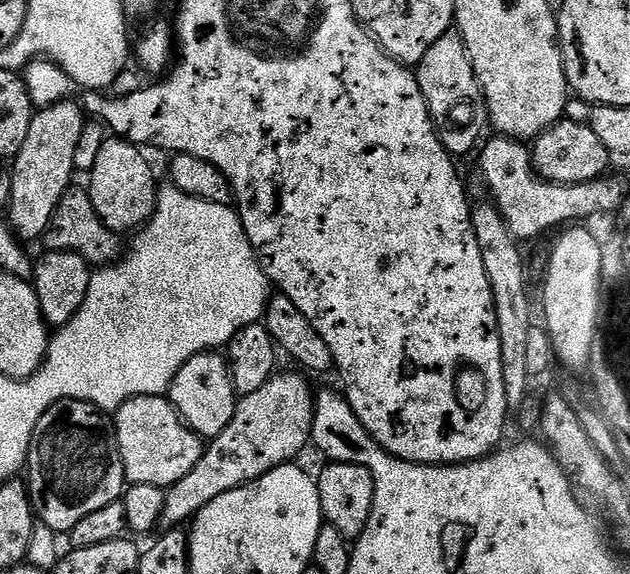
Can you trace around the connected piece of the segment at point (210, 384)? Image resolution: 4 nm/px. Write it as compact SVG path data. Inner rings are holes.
M204 351L201 355L191 357L191 361L187 361L179 373L175 373L175 381L169 386L167 398L181 414L181 420L202 440L212 441L219 437L219 433L231 425L239 398L233 387L228 358L217 351Z

